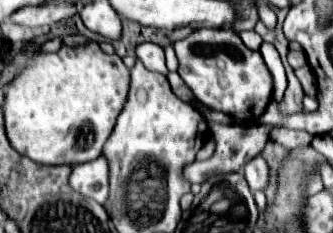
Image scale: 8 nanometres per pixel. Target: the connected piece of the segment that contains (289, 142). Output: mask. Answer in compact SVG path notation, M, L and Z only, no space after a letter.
M275 128L273 130L273 140L279 142L281 146L285 146L287 150L295 150L295 148L303 148L311 144L311 134L301 132L301 130L289 130L289 128Z

